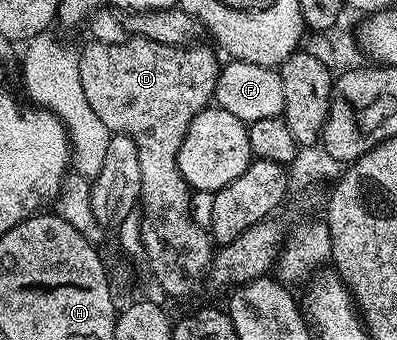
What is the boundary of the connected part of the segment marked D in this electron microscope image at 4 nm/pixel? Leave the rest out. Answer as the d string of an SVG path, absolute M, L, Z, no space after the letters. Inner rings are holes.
M127 37L120 44L88 43L78 55L80 85L84 85L84 97L88 97L88 105L92 105L96 117L104 121L108 130L116 135L132 137L132 141L136 141L136 151L140 153L140 216L144 259L150 262L154 270L152 279L160 283L167 297L171 300L186 299L207 278L212 258L212 236L191 215L192 192L178 168L178 154L184 133L188 133L188 125L192 125L192 117L211 106L220 59L208 48L199 45L173 47L160 41L137 37Z

